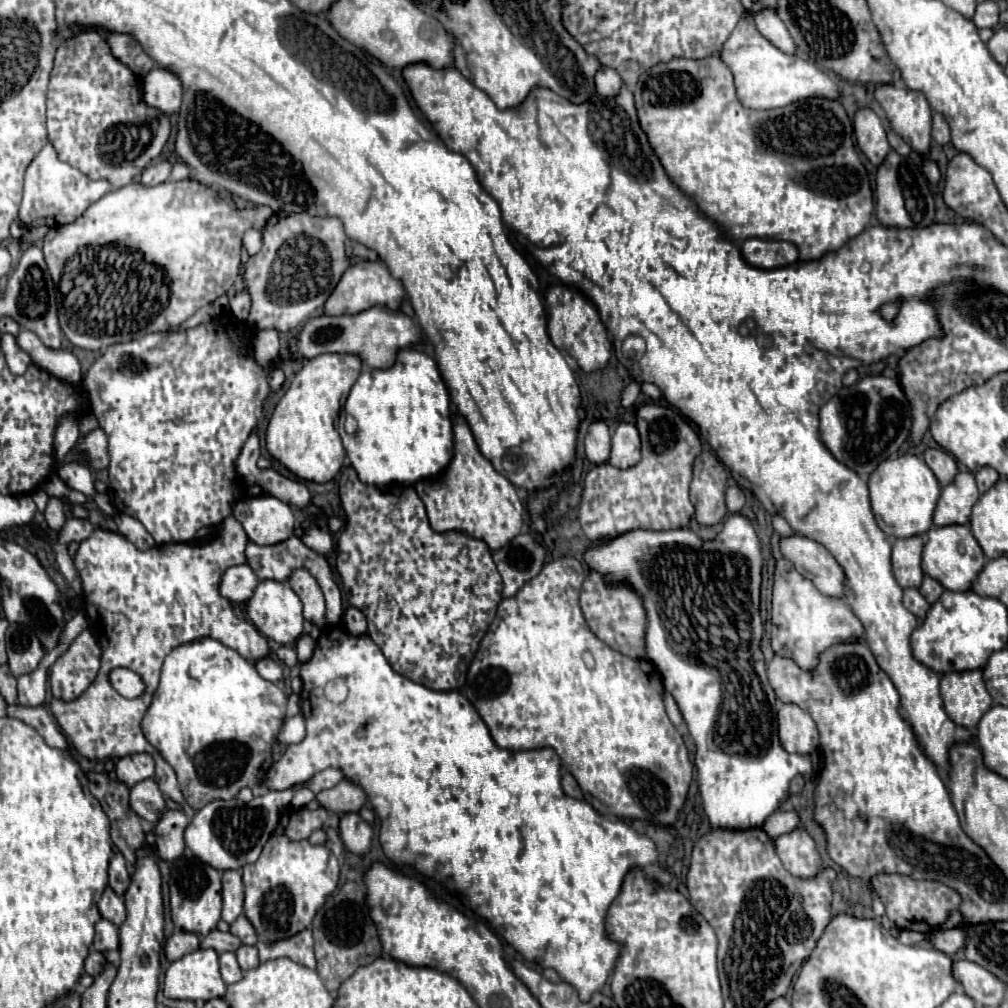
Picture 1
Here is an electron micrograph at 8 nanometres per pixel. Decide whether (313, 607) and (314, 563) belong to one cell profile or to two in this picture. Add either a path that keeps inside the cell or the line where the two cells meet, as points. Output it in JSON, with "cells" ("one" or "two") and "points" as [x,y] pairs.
{"cells":"two","points":[[288,581],[292,572],[298,568],[306,568],[316,578],[325,598],[326,616],[329,624]]}

